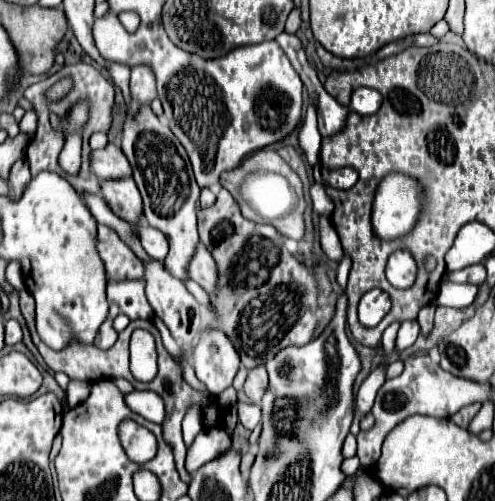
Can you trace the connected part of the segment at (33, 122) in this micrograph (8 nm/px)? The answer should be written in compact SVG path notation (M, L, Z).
M33 109L26 111L22 120L19 122L20 131L23 133L34 134L37 129L37 116Z

